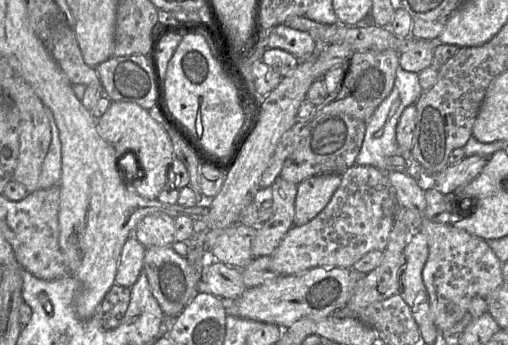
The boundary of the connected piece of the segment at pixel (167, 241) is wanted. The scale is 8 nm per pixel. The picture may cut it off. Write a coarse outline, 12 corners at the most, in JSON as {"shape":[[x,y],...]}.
{"shape":[[147,215],[132,236],[145,248],[175,241],[175,218]]}

